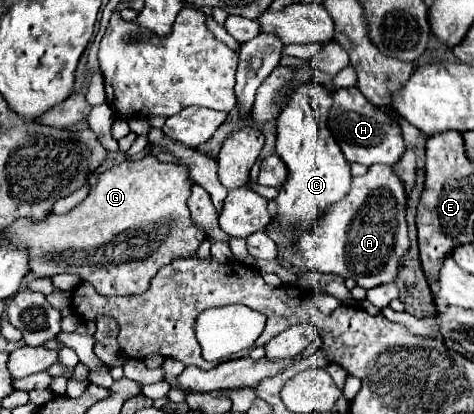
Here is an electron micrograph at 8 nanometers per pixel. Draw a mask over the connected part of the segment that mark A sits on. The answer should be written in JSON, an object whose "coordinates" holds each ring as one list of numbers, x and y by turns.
{"coordinates":[[374,165,366,175,352,179,350,193,322,217,314,233,302,233,294,251,286,251,284,233,272,223,266,233,278,245,278,257,298,269,336,273,352,277,364,289,392,283,398,275,398,267,408,253,408,227,406,227,406,193,404,183,386,165]]}

